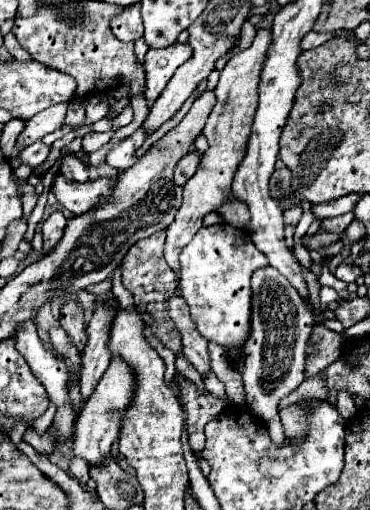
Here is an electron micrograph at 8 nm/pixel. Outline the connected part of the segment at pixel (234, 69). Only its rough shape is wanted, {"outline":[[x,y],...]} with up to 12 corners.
{"outline":[[271,30],[233,56],[203,128],[209,150],[183,186],[167,228],[165,260],[231,192],[257,110]]}

